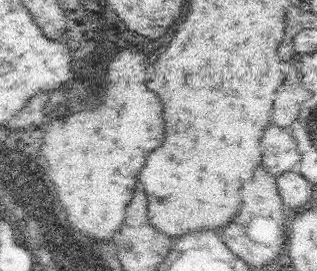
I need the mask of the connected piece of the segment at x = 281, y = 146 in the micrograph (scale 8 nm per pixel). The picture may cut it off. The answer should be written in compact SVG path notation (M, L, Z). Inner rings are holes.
M269 126L263 136L263 164L271 172L289 172L297 169L301 159L297 150L297 141L289 129L279 130Z

